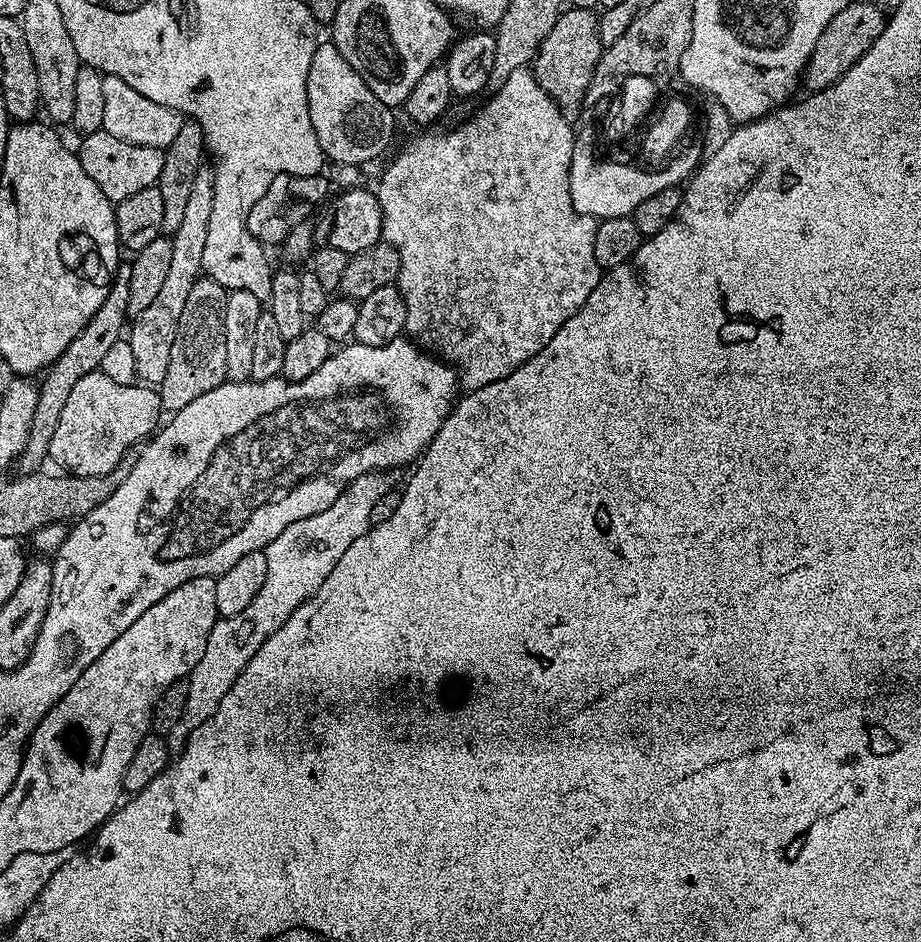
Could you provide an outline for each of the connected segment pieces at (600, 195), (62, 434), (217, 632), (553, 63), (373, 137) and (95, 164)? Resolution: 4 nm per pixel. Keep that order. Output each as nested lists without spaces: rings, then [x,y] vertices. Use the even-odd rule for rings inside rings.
[[[582,130],[576,132],[576,145],[570,162],[570,198],[577,212],[581,212],[583,216],[595,216],[597,221],[631,216],[633,210],[642,206],[642,202],[646,202],[646,198],[658,194],[658,190],[674,188],[685,183],[680,176],[658,176],[658,186],[656,186],[656,174],[666,174],[666,170],[670,170],[670,168],[664,168],[664,172],[646,172],[646,174],[654,174],[654,176],[640,176],[640,172],[632,172],[632,168],[612,168],[612,164],[604,164],[608,168],[604,172],[596,172],[594,170],[595,162],[592,163],[592,166],[584,164],[586,152],[593,144],[594,139],[590,135]]]
[[[99,370],[91,372],[86,374],[86,378],[78,378],[74,390],[70,390],[70,399],[67,400],[62,415],[58,418],[54,438],[50,438],[48,460],[60,467],[57,469],[74,476],[105,476],[118,466],[118,462],[122,462],[128,451],[147,441],[157,431],[161,423],[160,416],[162,417],[160,393],[155,387],[145,386],[140,382],[134,384],[113,382]]]
[[[388,470],[368,472],[342,490],[342,494],[338,494],[338,498],[334,498],[334,502],[326,506],[322,514],[314,514],[286,526],[286,530],[282,530],[282,534],[278,534],[278,538],[268,544],[263,551],[266,558],[266,582],[262,590],[258,590],[254,602],[250,602],[242,614],[217,619],[214,630],[210,630],[210,638],[206,642],[206,650],[202,650],[198,666],[194,666],[192,673],[186,677],[188,697],[185,721],[192,720],[193,725],[198,725],[206,722],[206,718],[218,710],[218,702],[226,690],[234,686],[246,662],[258,654],[258,646],[262,646],[262,642],[266,642],[266,638],[270,638],[270,634],[274,634],[274,630],[278,630],[278,626],[282,626],[286,618],[290,618],[290,614],[302,606],[302,602],[315,594],[318,586],[326,582],[326,574],[334,570],[338,558],[342,558],[347,548],[368,532],[372,524],[370,510],[374,510],[374,502],[378,502],[378,498],[382,498],[382,494],[393,487],[392,476],[393,473]]]
[[[565,7],[554,22],[550,34],[546,34],[542,46],[536,52],[535,60],[530,65],[538,86],[542,86],[546,94],[550,94],[560,113],[569,122],[576,122],[580,116],[580,107],[585,106],[588,99],[590,78],[594,78],[594,66],[598,66],[598,58],[602,51],[599,25],[595,11]]]
[[[331,42],[317,43],[310,74],[306,74],[306,102],[310,110],[310,126],[318,134],[325,157],[336,164],[364,164],[380,156],[388,148],[396,132],[396,116],[389,105],[383,104],[362,82],[362,74],[342,58]]]
[[[98,131],[79,141],[78,155],[82,162],[82,170],[94,178],[98,190],[106,194],[113,205],[122,203],[126,198],[138,194],[138,190],[157,187],[162,174],[164,153],[154,146],[138,146],[134,142],[122,142],[122,138],[114,138],[114,134]]]

